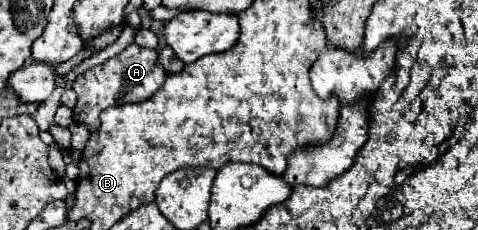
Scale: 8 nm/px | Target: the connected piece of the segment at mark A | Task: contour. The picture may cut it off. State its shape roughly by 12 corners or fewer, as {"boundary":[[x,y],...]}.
{"boundary":[[129,44],[77,76],[73,120],[93,134],[111,106],[143,102],[167,74]]}

